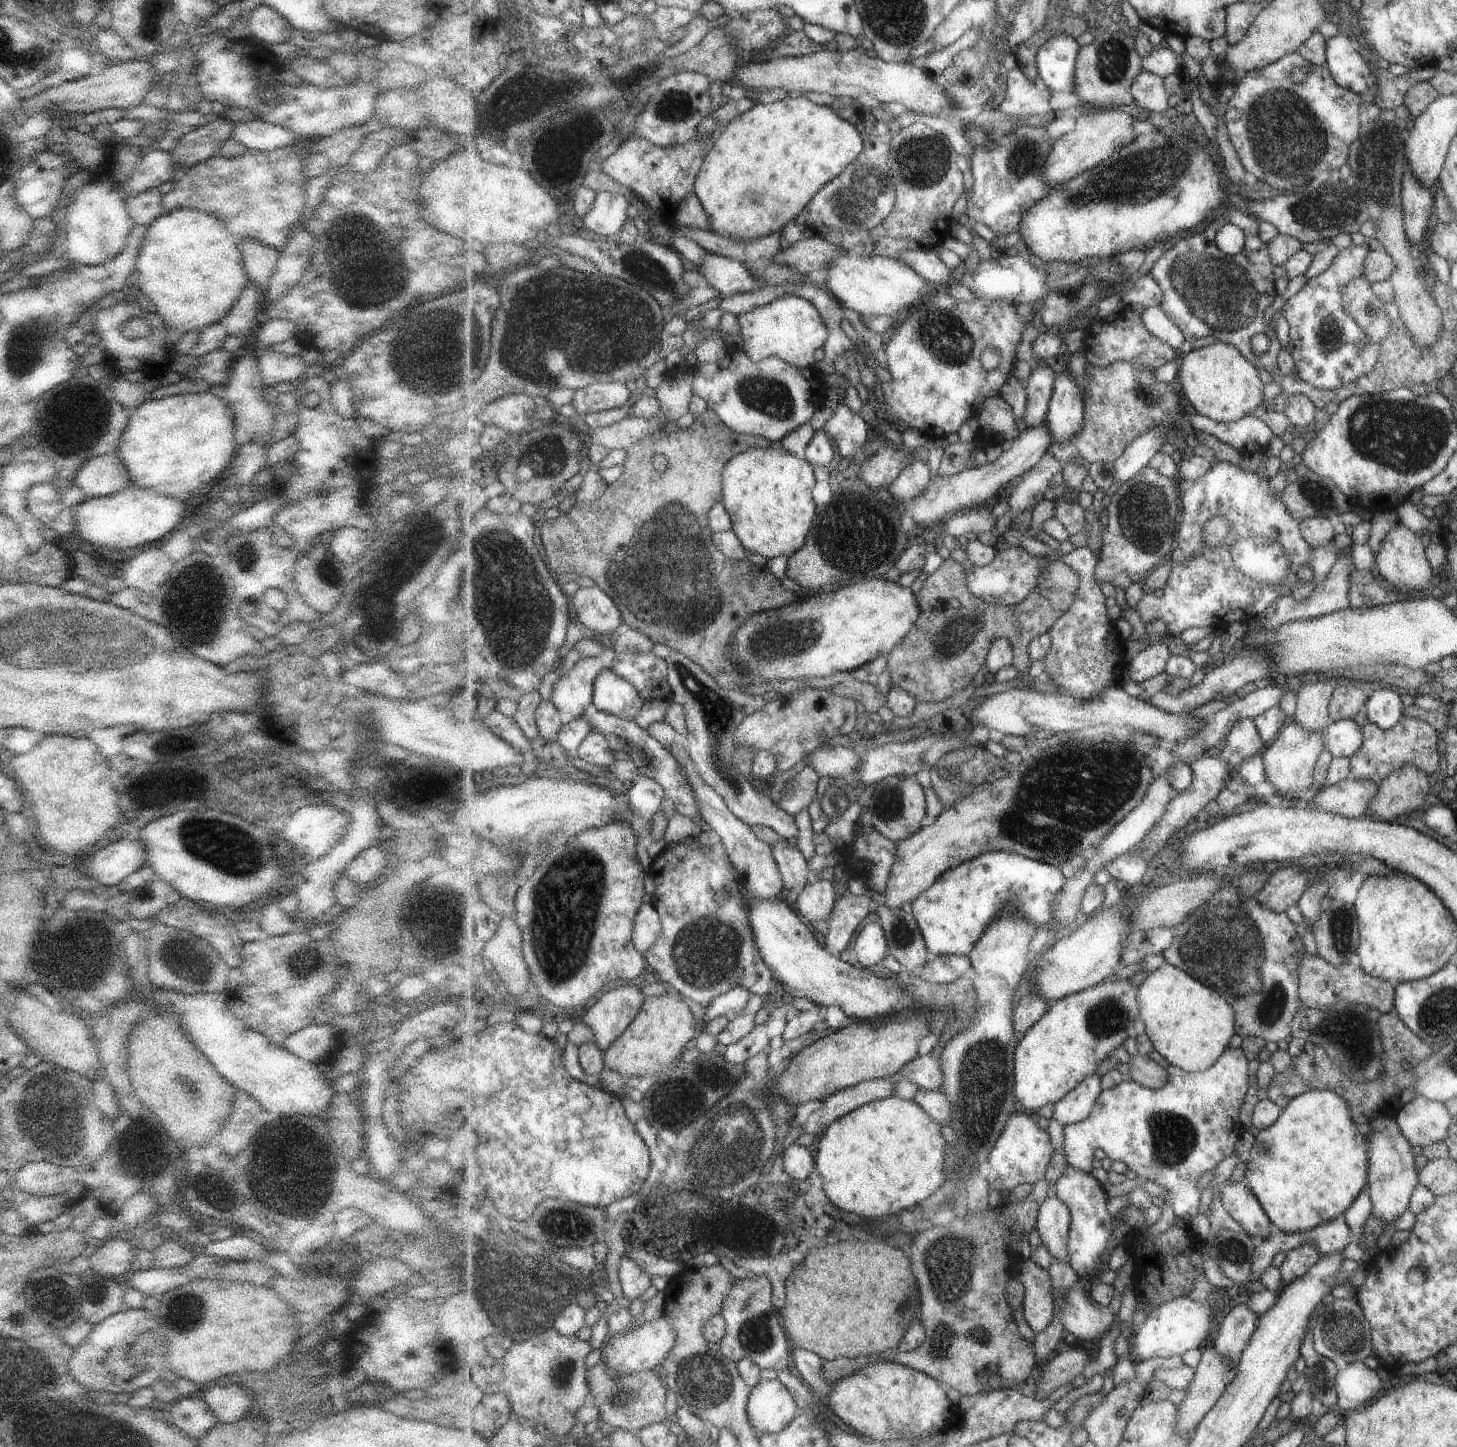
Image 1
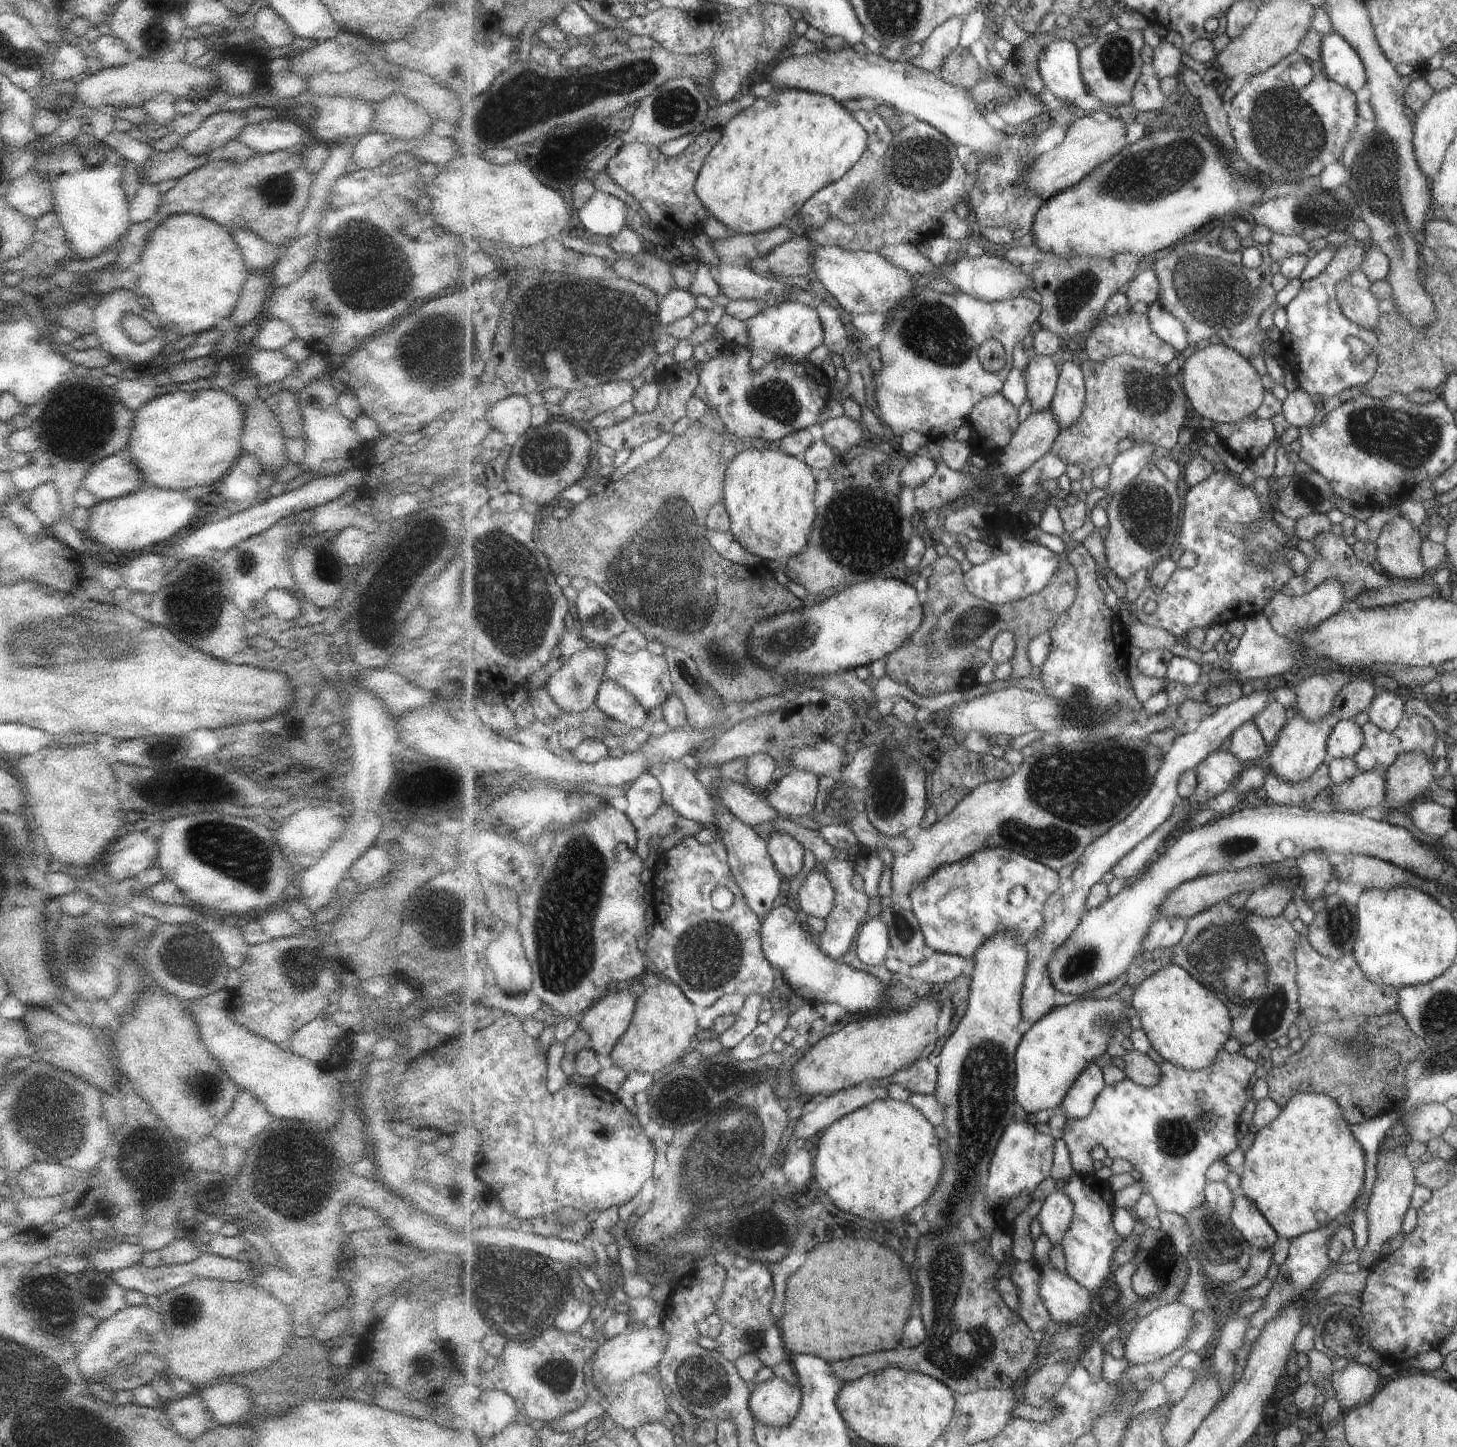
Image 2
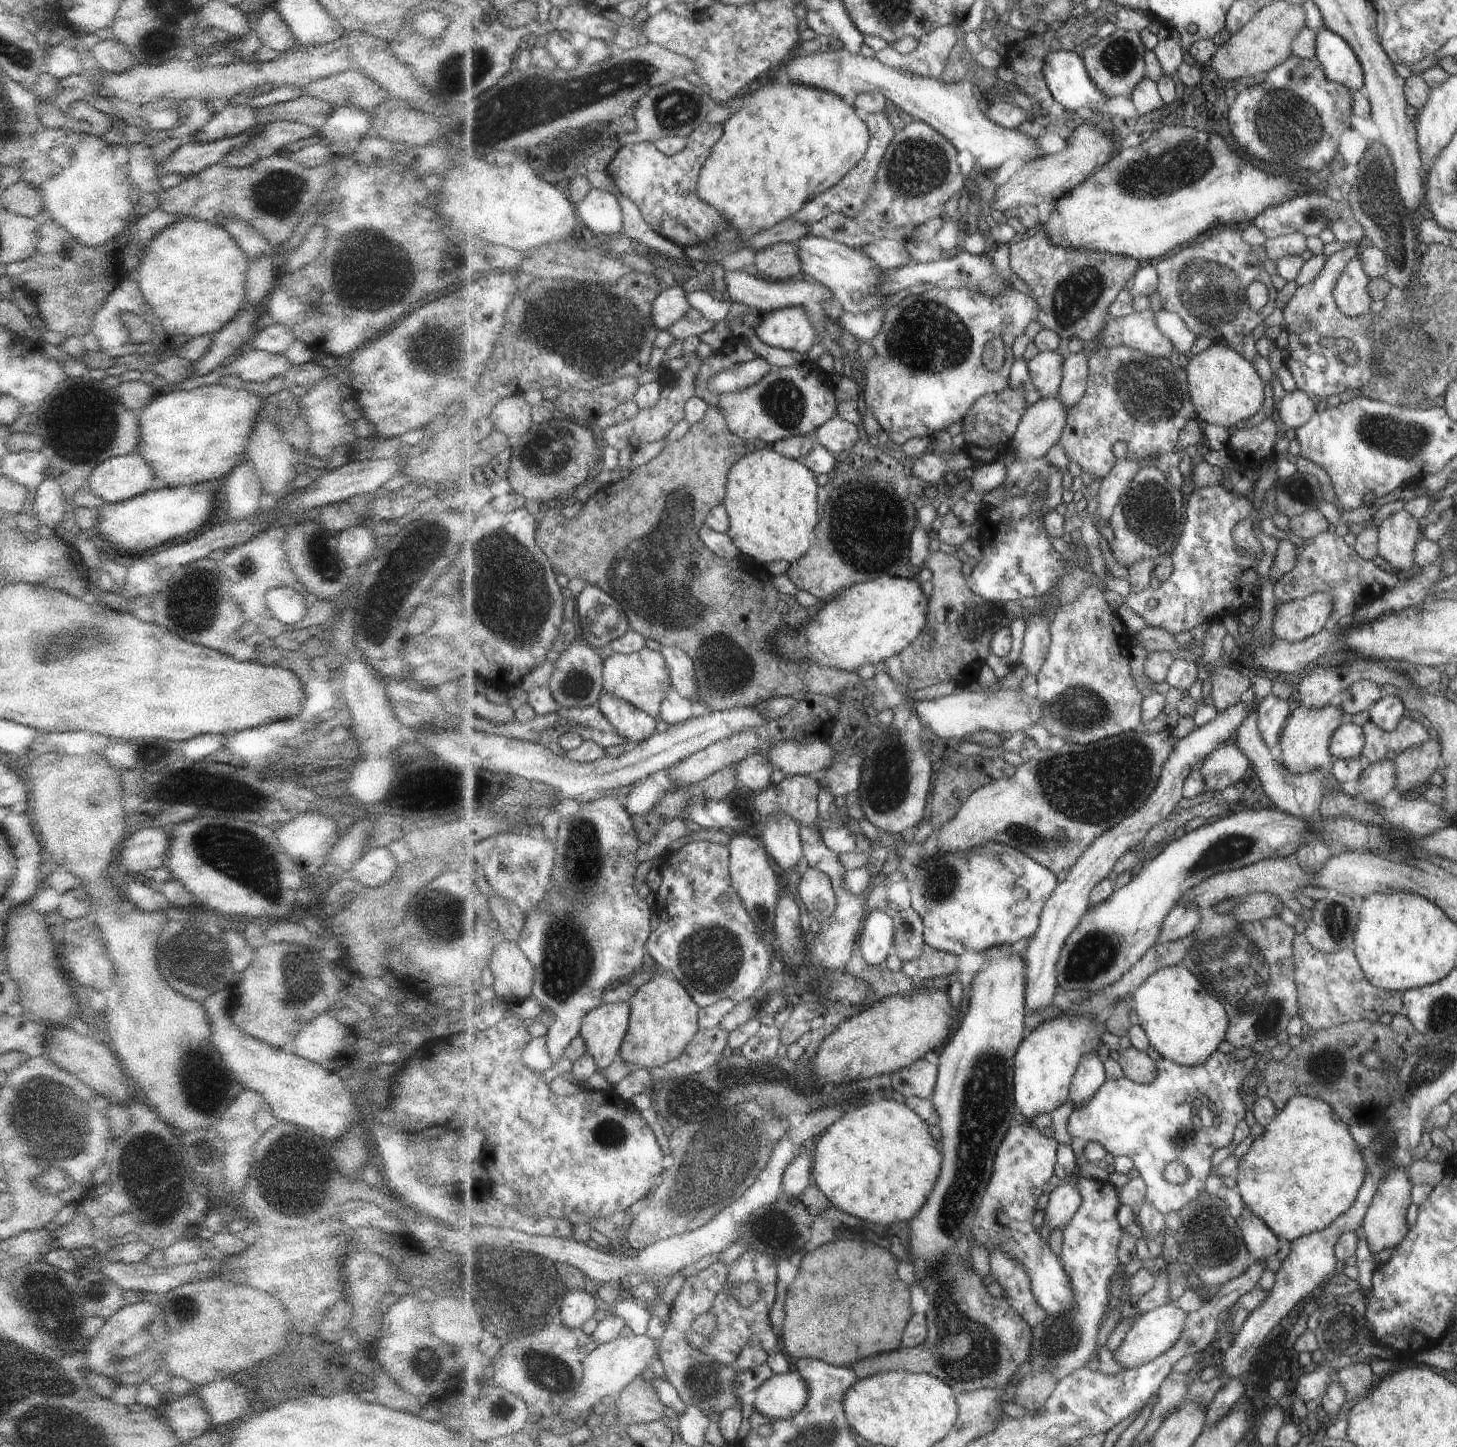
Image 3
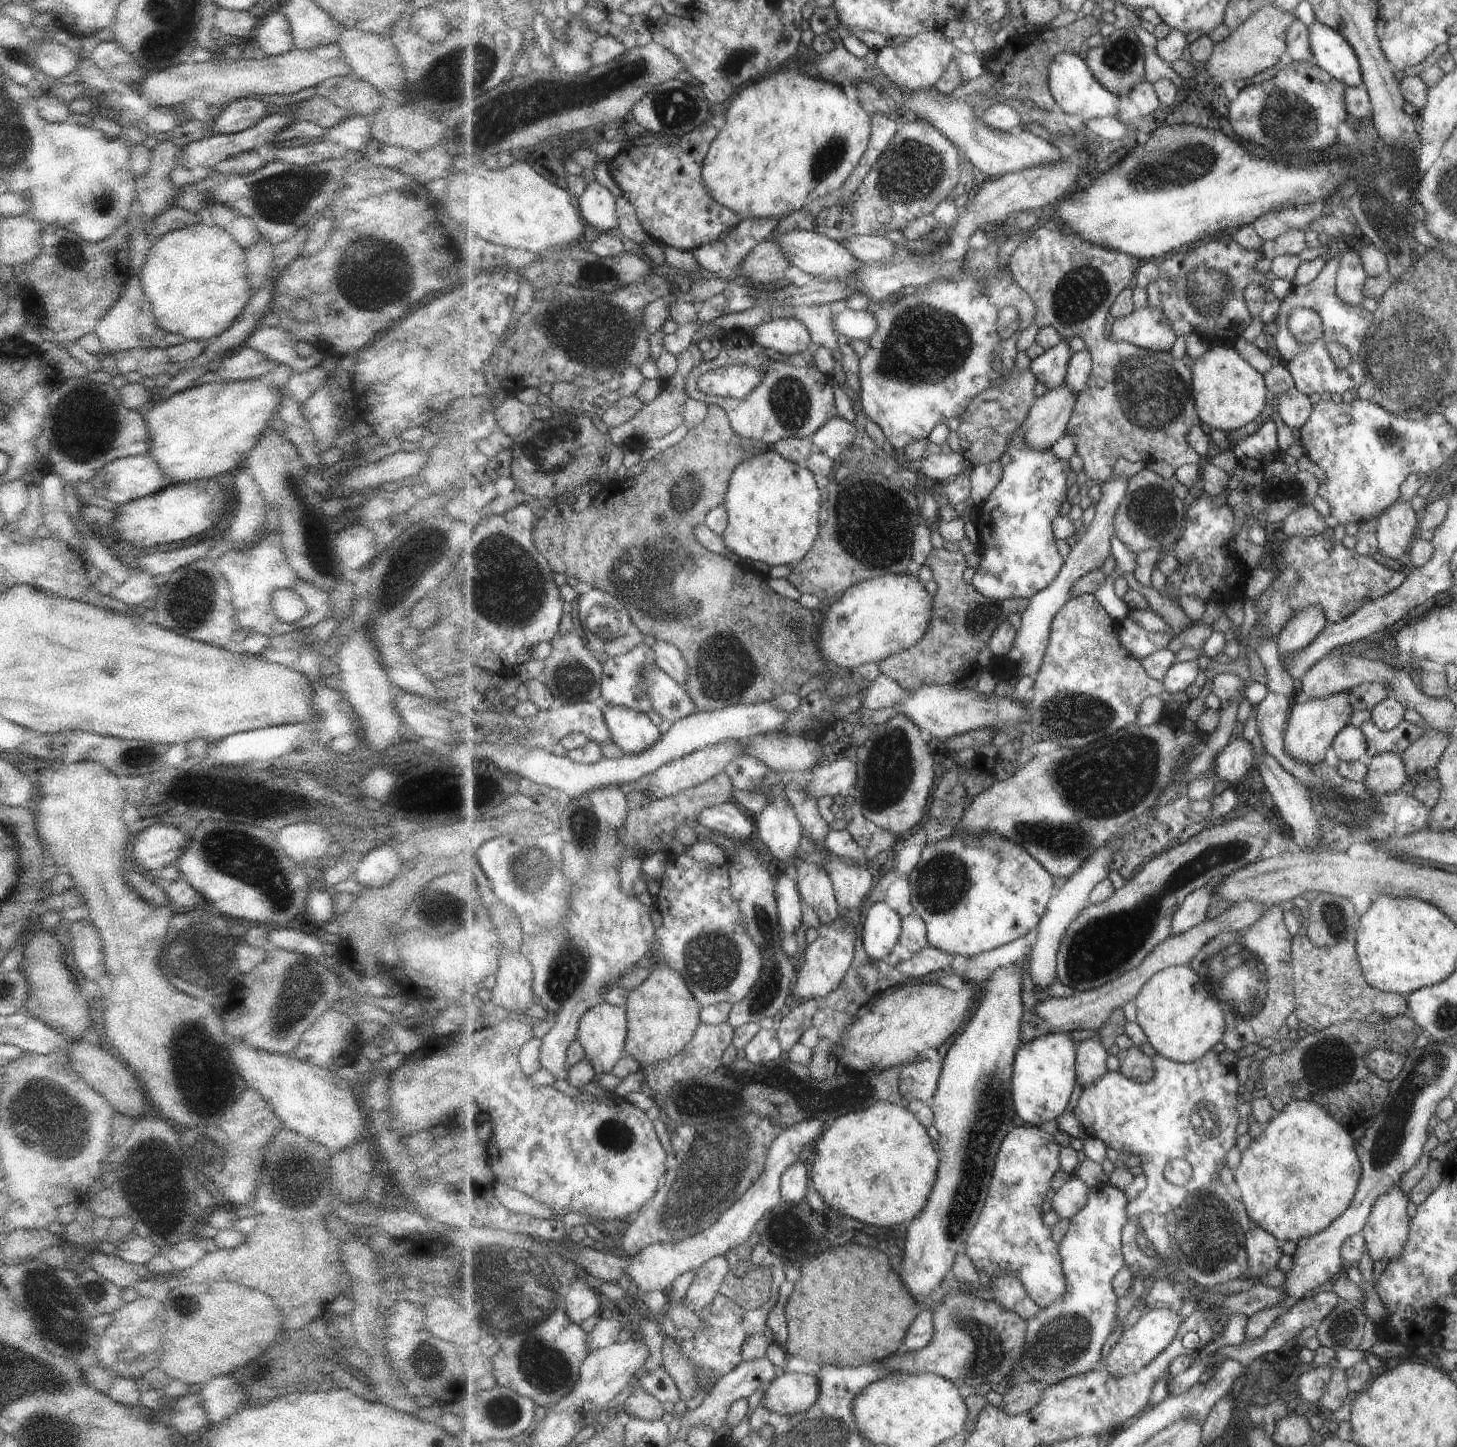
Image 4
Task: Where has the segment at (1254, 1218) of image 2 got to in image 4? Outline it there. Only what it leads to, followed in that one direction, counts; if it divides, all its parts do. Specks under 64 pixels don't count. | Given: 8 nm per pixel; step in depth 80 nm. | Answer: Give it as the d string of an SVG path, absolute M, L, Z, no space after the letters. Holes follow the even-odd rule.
M1259 1225L1246 1231L1246 1250L1248 1252L1248 1272L1243 1277L1259 1283L1261 1274L1276 1270L1277 1262L1283 1256L1283 1248L1279 1248L1277 1237Z

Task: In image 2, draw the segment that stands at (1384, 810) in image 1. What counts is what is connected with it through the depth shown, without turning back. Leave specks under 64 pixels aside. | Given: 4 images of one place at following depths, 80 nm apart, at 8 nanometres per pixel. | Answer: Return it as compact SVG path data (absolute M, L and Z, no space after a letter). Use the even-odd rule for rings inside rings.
M1416 751L1397 757L1386 769L1383 805L1387 808L1399 808L1424 796L1433 786L1436 776L1434 761L1435 758L1431 755Z

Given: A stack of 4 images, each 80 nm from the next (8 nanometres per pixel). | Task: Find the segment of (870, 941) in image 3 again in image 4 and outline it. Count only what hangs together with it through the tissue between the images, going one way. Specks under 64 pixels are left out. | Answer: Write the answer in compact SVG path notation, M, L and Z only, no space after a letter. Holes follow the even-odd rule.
M885 902L874 904L867 913L862 930L868 958L885 966L887 955L899 942L901 931L902 916Z

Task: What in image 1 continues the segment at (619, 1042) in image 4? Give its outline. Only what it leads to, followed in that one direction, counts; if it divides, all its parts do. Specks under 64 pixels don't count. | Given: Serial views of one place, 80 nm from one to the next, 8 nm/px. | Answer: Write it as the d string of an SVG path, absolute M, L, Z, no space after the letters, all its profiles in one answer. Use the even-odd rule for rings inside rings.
M640 982L609 987L597 997L594 1006L576 1015L593 1030L594 1042L603 1052L629 1029L643 1009L647 997L639 989Z

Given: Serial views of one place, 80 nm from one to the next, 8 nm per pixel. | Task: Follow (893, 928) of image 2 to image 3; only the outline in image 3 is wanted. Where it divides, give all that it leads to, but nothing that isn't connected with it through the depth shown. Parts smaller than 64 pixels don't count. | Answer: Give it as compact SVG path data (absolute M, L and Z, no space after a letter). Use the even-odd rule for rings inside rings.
M912 907L893 912L895 953L904 962L919 958L928 945L924 937L924 922Z

